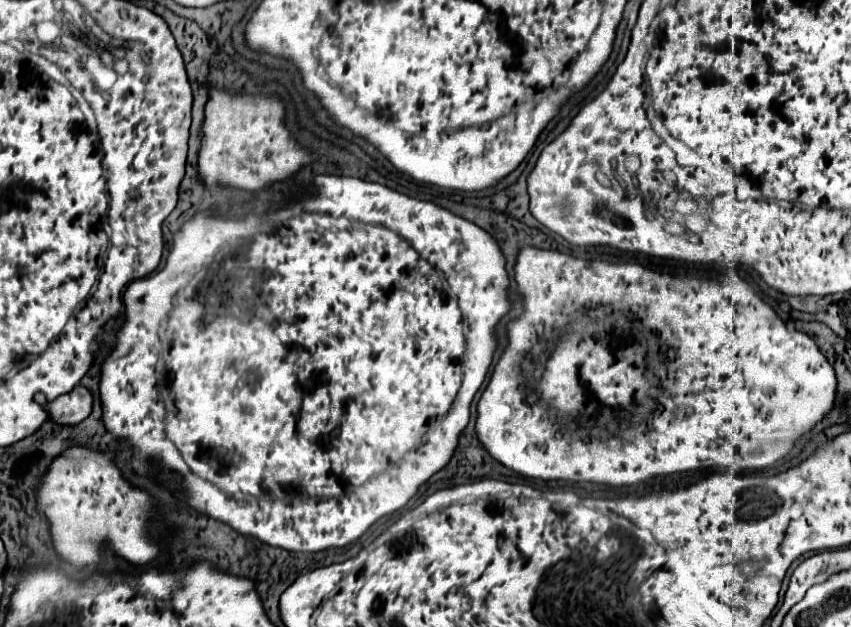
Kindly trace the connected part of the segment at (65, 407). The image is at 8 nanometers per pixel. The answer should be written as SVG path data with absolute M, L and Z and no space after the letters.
M76 385L70 393L58 397L56 401L50 401L44 405L44 411L48 413L48 419L58 425L78 425L84 421L92 411L92 395L86 387Z

